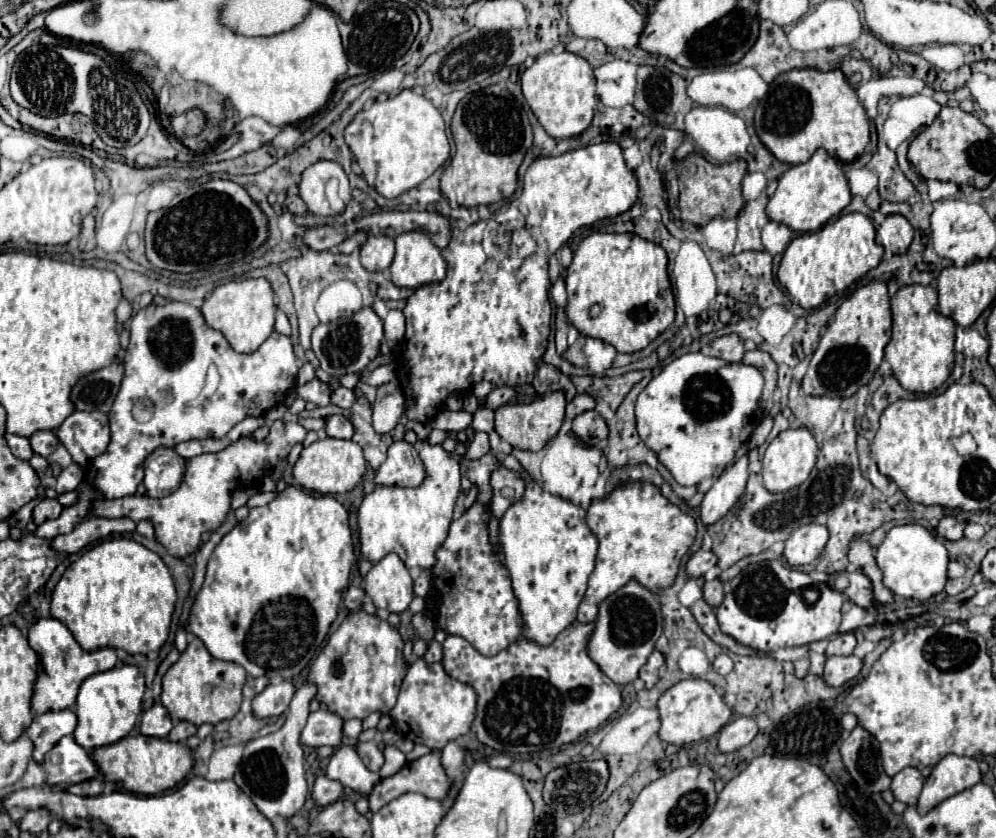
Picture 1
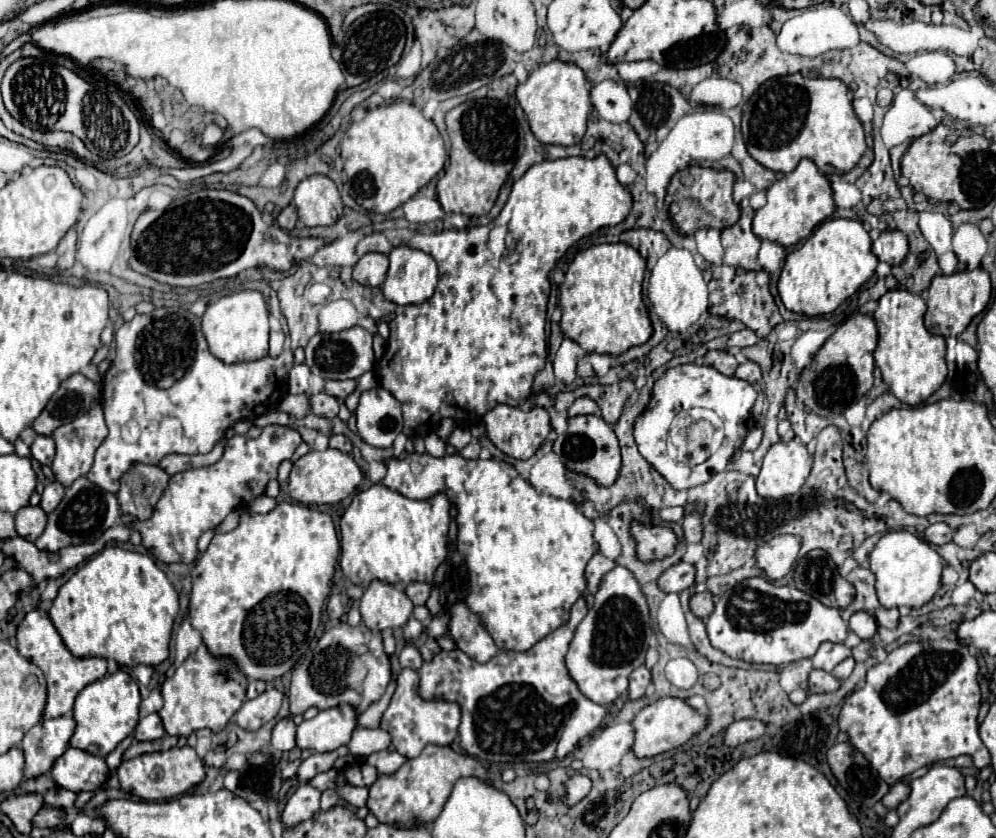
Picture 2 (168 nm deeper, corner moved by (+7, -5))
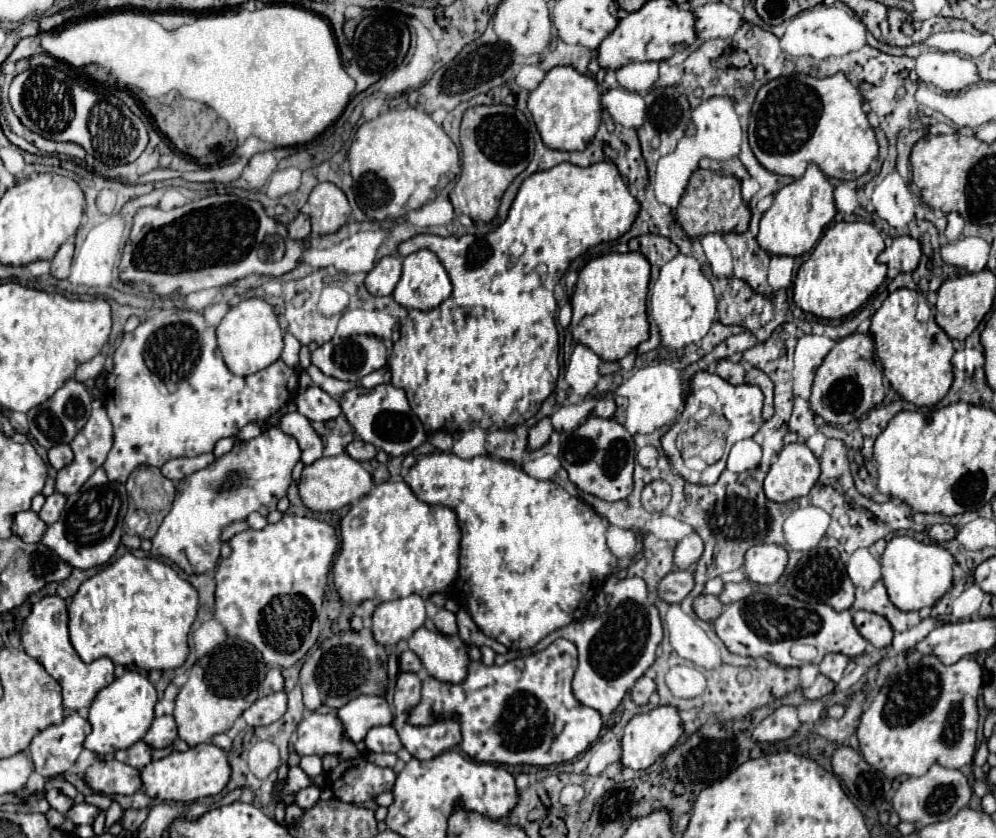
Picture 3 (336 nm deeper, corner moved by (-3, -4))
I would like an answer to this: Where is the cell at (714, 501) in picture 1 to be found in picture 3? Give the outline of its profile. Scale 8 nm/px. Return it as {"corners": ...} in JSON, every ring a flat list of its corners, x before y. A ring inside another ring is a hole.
{"corners":[[691,531,683,541,677,543,677,549,675,549,675,565,677,569,687,569,691,563,699,561,703,553,703,539]]}

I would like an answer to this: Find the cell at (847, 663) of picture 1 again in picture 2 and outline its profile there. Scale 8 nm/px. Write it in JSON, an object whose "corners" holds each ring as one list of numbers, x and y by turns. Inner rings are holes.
{"corners":[[813,670,809,674,809,692,819,694,819,692,835,692,839,688,839,680,833,678,833,674,825,670]]}

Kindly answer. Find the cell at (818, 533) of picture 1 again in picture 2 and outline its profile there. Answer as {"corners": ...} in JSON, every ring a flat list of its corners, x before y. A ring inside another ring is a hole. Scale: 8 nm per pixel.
{"corners":[[789,534,775,536,773,540,761,544,755,550,755,566,761,568,765,576,771,580,783,578,791,570,799,548,801,548,799,538]]}

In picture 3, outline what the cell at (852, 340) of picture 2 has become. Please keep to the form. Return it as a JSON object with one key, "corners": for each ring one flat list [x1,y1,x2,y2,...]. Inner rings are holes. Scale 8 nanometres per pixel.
{"corners":[[851,333,837,341,827,353,823,365,815,371,809,405,831,425,843,425,857,421,871,407,883,401,883,373,875,363,875,341,871,333]]}

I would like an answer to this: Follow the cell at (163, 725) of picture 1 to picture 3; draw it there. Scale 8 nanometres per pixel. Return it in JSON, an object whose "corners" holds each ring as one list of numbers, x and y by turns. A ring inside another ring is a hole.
{"corners":[[163,715,163,717,155,717,153,725,149,727,147,735,143,737,143,741,155,749,163,749,167,745,171,745,177,737,177,725,175,719,171,715]]}

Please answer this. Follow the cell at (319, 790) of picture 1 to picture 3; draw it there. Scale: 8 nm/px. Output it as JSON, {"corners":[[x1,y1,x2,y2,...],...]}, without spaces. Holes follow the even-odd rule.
{"corners":[[307,787,295,795,295,803,301,809,311,809,319,801,319,787]]}

